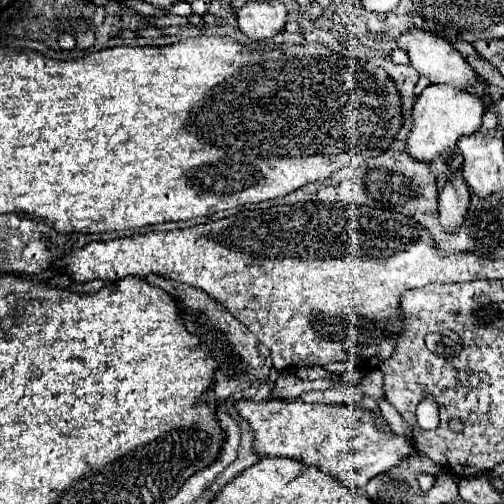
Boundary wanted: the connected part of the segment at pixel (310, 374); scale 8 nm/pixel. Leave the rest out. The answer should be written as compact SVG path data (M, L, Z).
M309 366L309 368L301 368L297 372L297 376L305 378L305 380L317 380L317 378L327 378L329 372L325 368L321 368L321 366Z

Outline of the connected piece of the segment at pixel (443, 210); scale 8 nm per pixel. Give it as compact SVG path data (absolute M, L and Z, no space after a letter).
M455 172L439 192L439 216L441 216L443 230L447 232L459 230L469 206L469 198L471 192L467 182L463 180L461 172Z

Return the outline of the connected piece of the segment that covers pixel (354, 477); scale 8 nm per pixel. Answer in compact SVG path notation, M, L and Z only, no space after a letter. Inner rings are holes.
M269 398L261 402L239 400L237 410L251 424L255 432L253 448L261 456L289 456L305 464L313 464L321 468L325 474L331 474L343 480L347 486L351 486L351 490L363 490L371 478L399 466L405 460L405 456L415 452L411 438L401 438L401 436L395 436L393 432L377 428L377 420L381 418L381 414L375 410L363 410L363 408L359 410L349 404L309 404L309 402L303 402L301 398L297 400Z

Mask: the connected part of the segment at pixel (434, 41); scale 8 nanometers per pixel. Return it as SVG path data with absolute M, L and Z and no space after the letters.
M409 28L405 32L401 32L397 38L395 38L397 46L401 50L407 52L409 60L411 60L411 66L421 74L421 76L427 76L429 82L447 82L447 84L453 84L453 86L459 86L461 90L471 90L479 96L485 96L489 98L489 90L487 88L479 88L479 86L473 86L473 80L475 80L475 72L473 68L467 64L467 60L443 38L439 38L437 34L429 34L421 28Z

